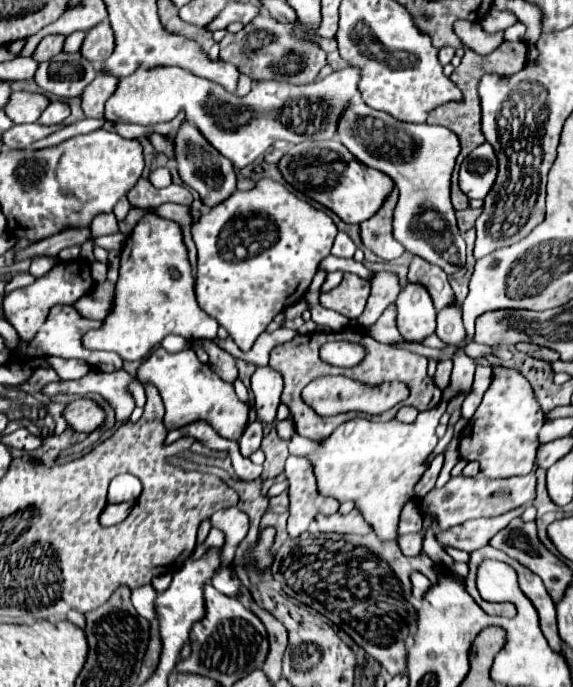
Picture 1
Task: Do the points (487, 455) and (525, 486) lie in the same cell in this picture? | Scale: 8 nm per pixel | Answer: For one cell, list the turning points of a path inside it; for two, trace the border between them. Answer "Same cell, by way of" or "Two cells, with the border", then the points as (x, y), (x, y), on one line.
Two cells, with the border (479, 474), (483, 475), (485, 478), (488, 479), (501, 479), (510, 478), (511, 476), (527, 475), (534, 473)

